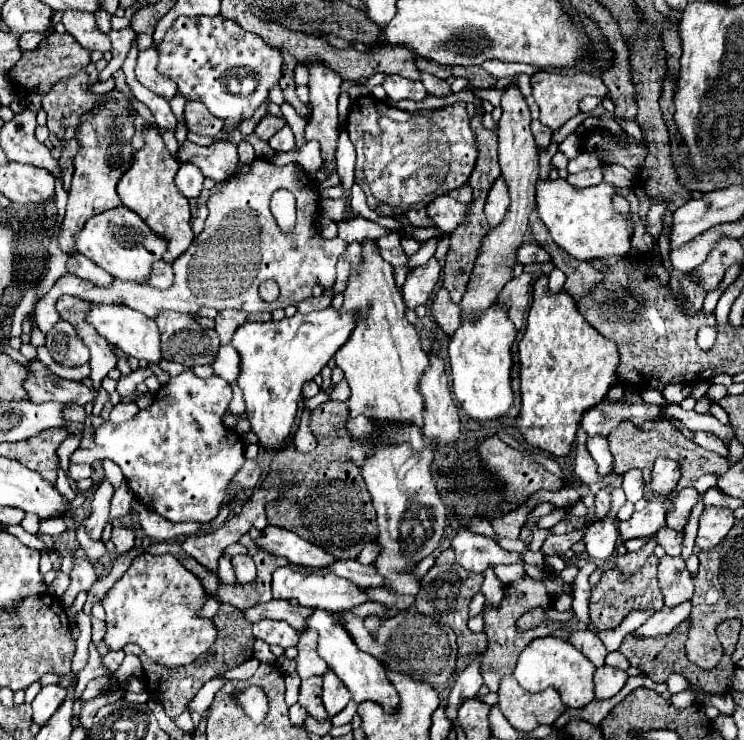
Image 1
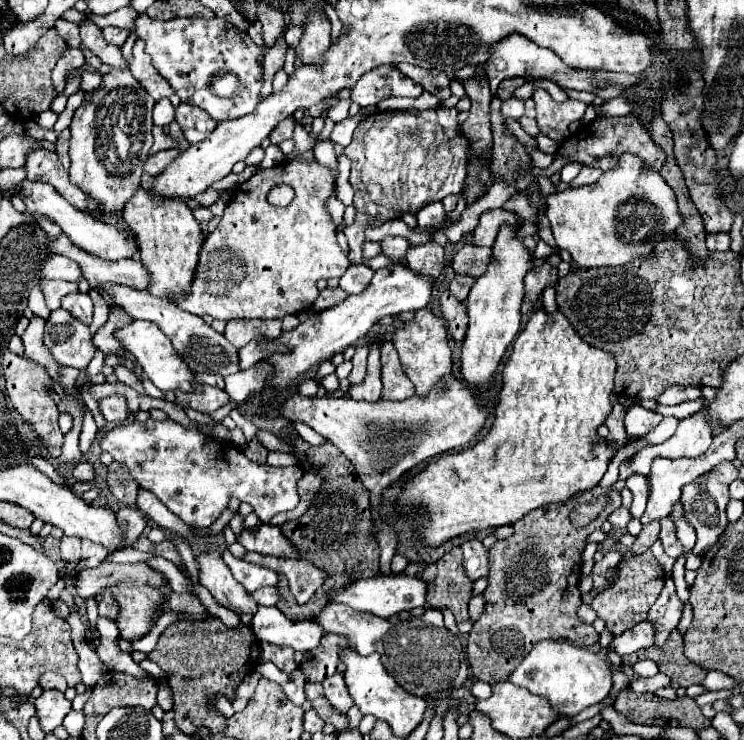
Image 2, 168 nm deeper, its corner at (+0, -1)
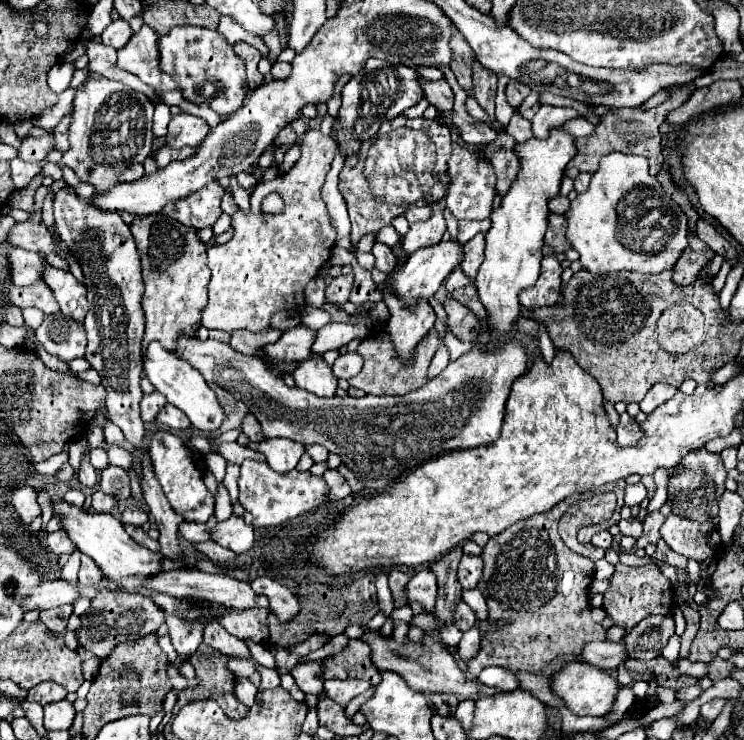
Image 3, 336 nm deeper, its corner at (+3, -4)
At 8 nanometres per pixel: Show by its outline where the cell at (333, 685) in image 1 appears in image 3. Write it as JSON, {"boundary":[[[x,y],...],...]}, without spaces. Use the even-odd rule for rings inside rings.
{"boundary":[[[332,678],[332,680],[324,682],[326,696],[332,698],[340,706],[346,706],[354,696],[366,692],[368,688],[370,688],[370,682],[366,682],[366,680],[338,680],[338,678]]]}

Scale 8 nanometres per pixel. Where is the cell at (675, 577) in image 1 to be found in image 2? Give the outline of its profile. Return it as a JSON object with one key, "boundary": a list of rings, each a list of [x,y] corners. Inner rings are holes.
{"boundary":[[[665,577],[665,585],[655,601],[655,605],[649,611],[649,621],[657,623],[657,639],[655,645],[665,643],[665,639],[669,637],[669,633],[677,627],[679,619],[681,619],[681,611],[683,611],[683,601],[677,597],[675,591],[675,583],[671,577]]]}

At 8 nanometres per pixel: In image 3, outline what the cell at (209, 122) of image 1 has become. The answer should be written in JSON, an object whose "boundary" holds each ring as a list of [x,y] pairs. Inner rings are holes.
{"boundary":[[[178,114],[170,120],[168,124],[168,134],[166,134],[166,144],[170,148],[184,148],[184,146],[198,146],[206,134],[208,134],[208,124],[202,118],[190,116],[190,114]]]}

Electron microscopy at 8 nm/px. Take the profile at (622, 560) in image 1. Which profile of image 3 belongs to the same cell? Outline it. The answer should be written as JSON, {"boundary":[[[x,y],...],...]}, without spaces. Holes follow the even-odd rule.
{"boundary":[[[650,512],[644,518],[644,532],[636,540],[636,546],[646,548],[648,544],[656,544],[660,540],[660,526],[664,524],[664,520],[666,520],[666,516],[662,512]]]}

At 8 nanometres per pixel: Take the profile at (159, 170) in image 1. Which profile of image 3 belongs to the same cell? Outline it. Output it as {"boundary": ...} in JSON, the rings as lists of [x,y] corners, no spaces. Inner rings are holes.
{"boundary":[[[166,216],[136,218],[130,230],[142,258],[142,308],[146,314],[142,354],[146,354],[148,344],[152,340],[158,340],[162,348],[176,352],[180,336],[196,336],[196,330],[200,328],[202,310],[208,304],[210,270],[206,266],[206,244],[198,240],[196,230],[190,230]]]}

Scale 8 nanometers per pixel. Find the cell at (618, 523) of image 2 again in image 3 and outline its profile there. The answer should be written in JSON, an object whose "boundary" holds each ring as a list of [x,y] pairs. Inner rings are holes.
{"boundary":[[[630,518],[630,520],[620,520],[618,522],[620,526],[620,532],[624,536],[632,536],[632,538],[640,538],[642,534],[642,522],[638,518]]]}

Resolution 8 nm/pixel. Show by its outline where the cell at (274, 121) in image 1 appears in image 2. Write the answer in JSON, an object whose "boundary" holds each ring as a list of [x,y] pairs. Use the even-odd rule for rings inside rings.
{"boundary":[[[285,119],[285,121],[281,121],[281,123],[271,131],[269,141],[271,141],[271,143],[281,143],[283,139],[291,139],[291,135],[293,135],[293,121],[291,121],[291,119]]]}

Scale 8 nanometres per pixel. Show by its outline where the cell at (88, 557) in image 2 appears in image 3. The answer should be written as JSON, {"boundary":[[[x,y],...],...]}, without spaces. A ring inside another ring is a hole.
{"boundary":[[[82,556],[82,566],[78,572],[78,582],[84,586],[90,584],[98,584],[102,580],[102,572],[98,570],[98,566],[94,566],[94,560],[88,556]]]}

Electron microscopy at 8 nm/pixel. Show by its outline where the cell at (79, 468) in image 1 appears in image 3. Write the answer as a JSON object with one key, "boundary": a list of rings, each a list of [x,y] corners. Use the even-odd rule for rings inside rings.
{"boundary":[[[90,448],[84,452],[82,456],[82,464],[80,464],[80,470],[78,470],[78,480],[82,484],[82,488],[94,488],[96,482],[98,482],[98,470],[90,464]]]}

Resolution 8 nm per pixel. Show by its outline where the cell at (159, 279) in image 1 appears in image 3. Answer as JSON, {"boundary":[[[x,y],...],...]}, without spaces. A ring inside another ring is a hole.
{"boundary":[[[37,211],[30,217],[30,220],[22,222],[22,224],[14,224],[8,232],[6,242],[10,242],[12,246],[26,248],[30,252],[44,252],[44,254],[50,254],[52,250],[58,252],[58,246],[54,246],[50,232],[46,230],[46,226],[42,224],[41,220],[37,219],[37,217],[41,217],[37,213],[42,213],[42,211]]]}

